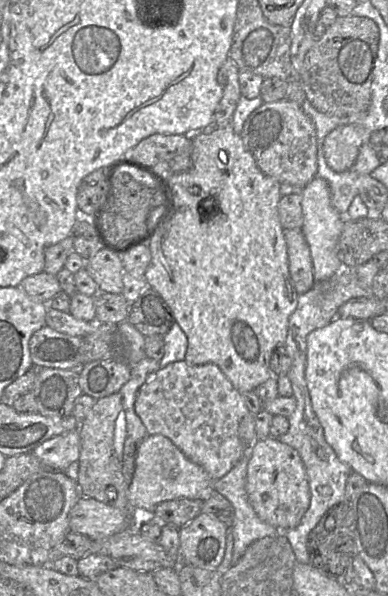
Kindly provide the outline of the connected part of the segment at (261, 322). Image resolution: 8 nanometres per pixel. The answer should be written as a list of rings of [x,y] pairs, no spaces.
[[[230,122],[221,130],[209,134],[198,132],[190,136],[192,141],[190,153],[192,167],[186,172],[173,173],[168,178],[173,193],[174,209],[149,242],[151,261],[146,268],[144,278],[148,286],[156,290],[166,301],[174,319],[187,336],[188,345],[185,362],[189,365],[206,363],[217,365],[241,394],[254,391],[257,386],[275,376],[269,368],[269,360],[273,350],[277,346],[283,345],[286,340],[289,317],[297,306],[298,293],[290,277],[287,245],[278,213],[278,203],[281,198],[280,183],[261,172],[252,154],[245,147],[240,134],[234,132],[232,125]]]

